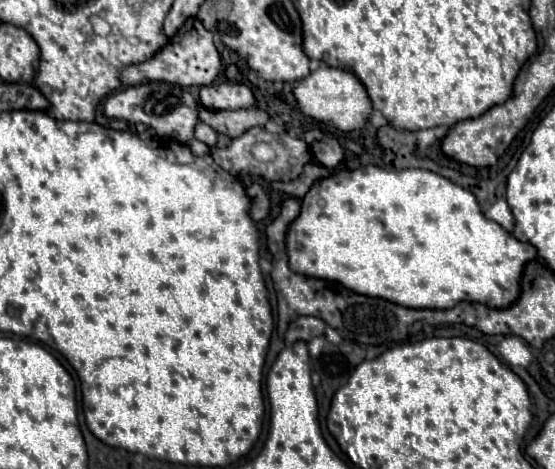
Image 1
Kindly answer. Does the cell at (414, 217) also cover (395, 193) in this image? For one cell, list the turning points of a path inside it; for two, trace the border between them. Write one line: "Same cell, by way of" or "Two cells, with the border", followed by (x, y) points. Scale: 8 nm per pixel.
Same cell, by way of (409, 212)

